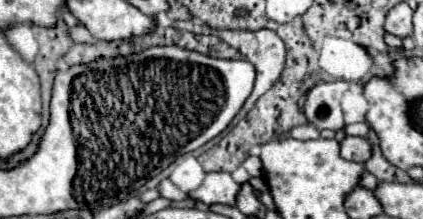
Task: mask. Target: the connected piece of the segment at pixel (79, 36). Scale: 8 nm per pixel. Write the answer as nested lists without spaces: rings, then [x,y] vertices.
[[[83,25],[69,27],[69,37],[71,37],[75,43],[93,43],[91,33],[89,33],[89,31],[87,31]]]

